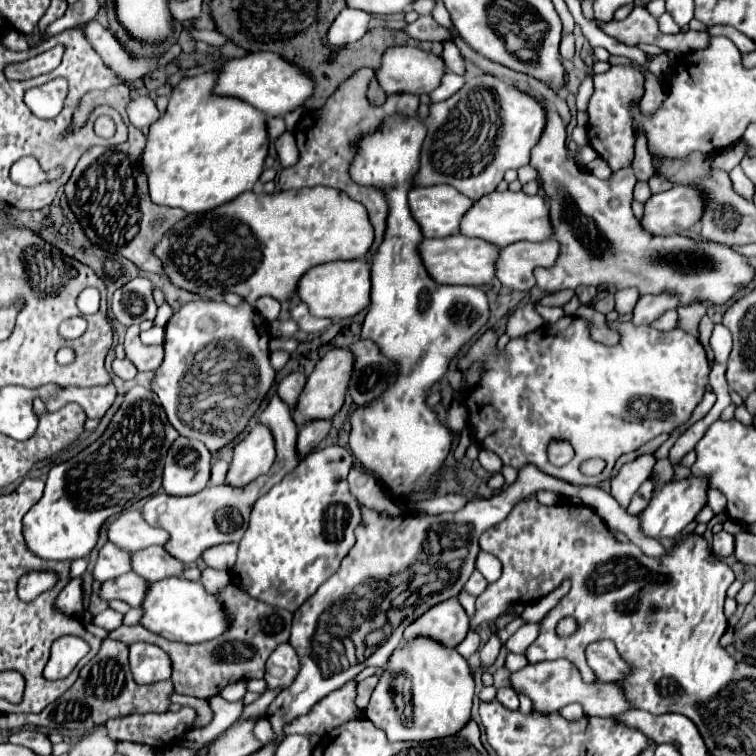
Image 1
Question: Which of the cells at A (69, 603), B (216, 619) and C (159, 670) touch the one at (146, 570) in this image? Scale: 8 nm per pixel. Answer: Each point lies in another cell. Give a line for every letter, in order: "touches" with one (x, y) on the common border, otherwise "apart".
A: apart
B: touches (166, 578)
C: apart

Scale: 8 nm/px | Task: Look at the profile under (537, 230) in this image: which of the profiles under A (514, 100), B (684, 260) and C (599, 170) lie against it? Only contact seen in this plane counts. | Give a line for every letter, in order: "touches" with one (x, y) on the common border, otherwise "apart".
A: touches (485, 194)
B: touches (550, 216)
C: apart

